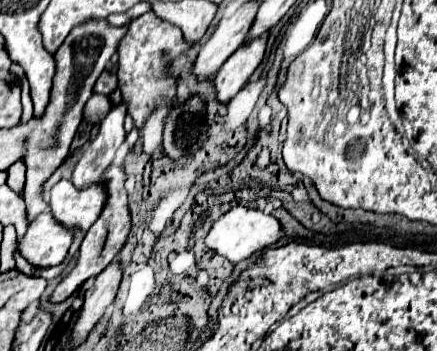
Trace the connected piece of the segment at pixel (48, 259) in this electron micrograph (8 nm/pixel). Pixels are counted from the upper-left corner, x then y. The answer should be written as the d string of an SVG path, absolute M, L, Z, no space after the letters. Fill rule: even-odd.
M47 211L31 221L27 233L17 243L21 257L25 257L33 267L41 269L59 265L65 259L69 247L71 233L67 233L67 229L59 229L59 225L51 221L51 213Z

